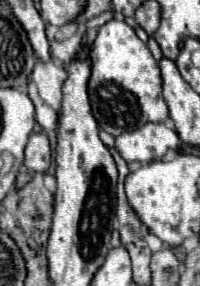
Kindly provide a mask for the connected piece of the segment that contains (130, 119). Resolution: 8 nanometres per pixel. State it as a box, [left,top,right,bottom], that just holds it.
[88,19,168,137]

